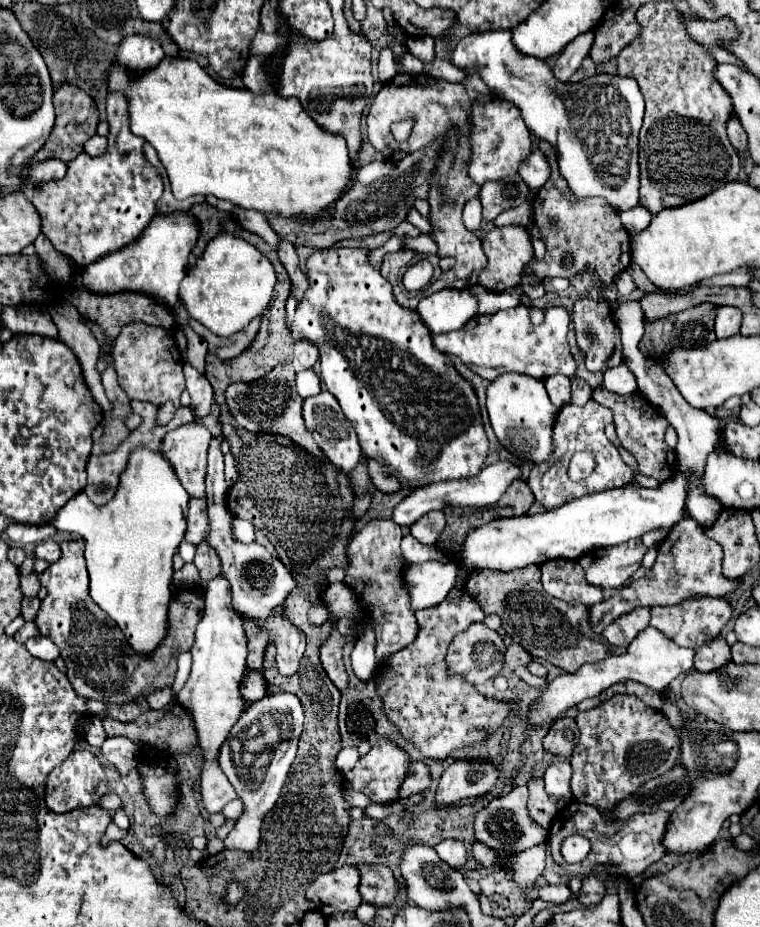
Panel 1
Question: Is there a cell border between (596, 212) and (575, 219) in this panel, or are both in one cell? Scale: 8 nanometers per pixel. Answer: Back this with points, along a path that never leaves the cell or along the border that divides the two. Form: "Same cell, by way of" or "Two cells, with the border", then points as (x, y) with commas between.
Same cell, by way of (586, 221)

